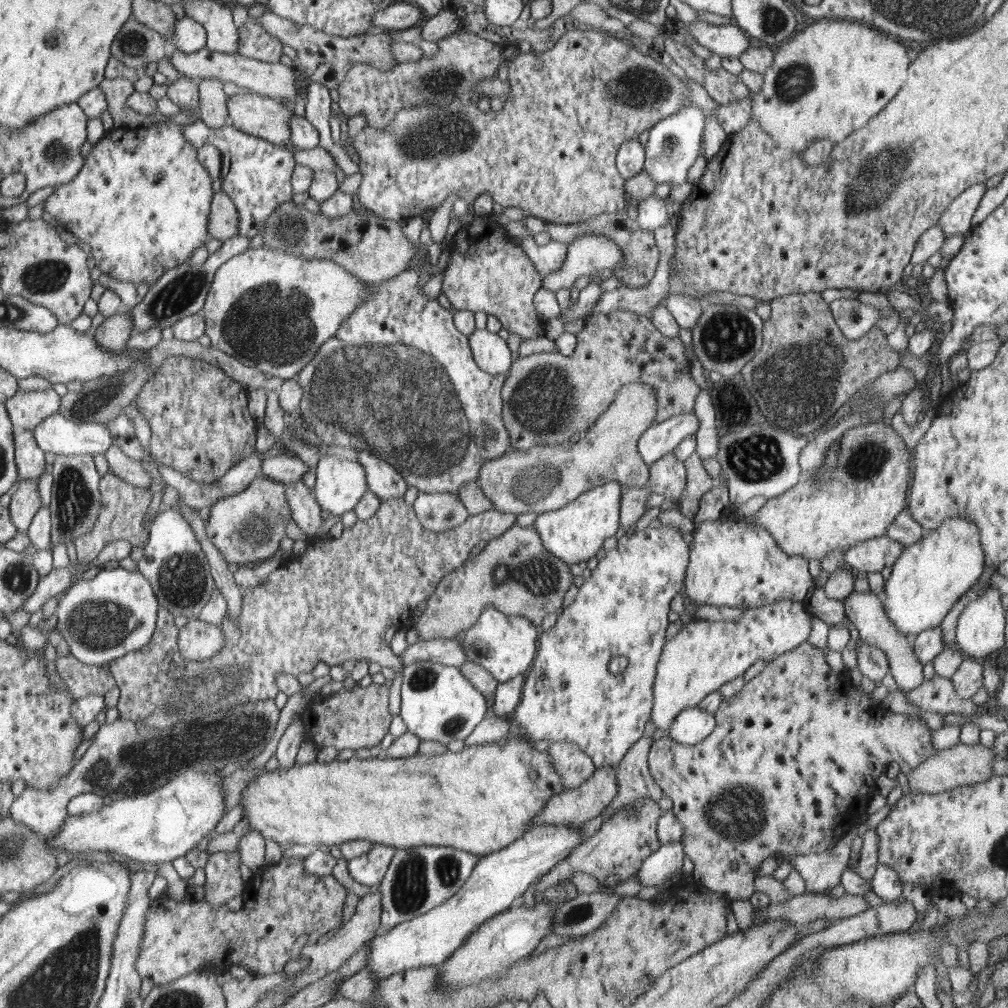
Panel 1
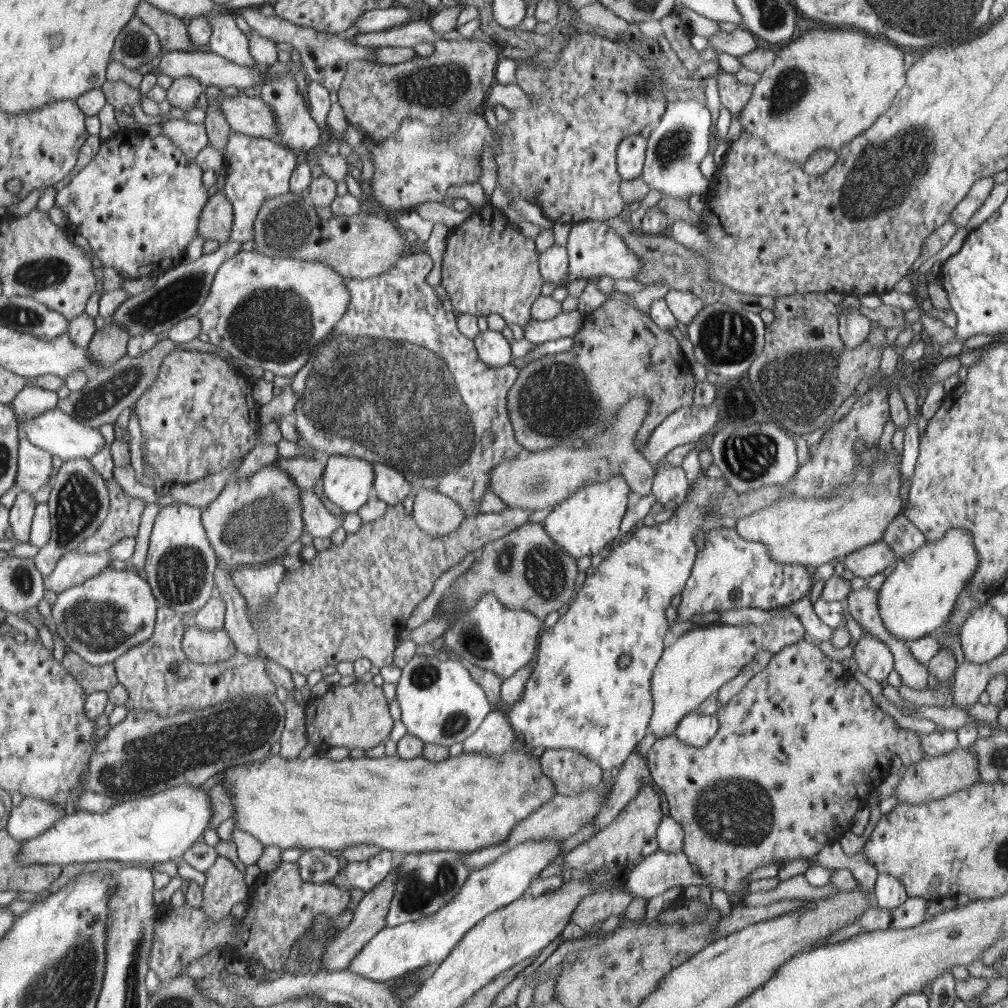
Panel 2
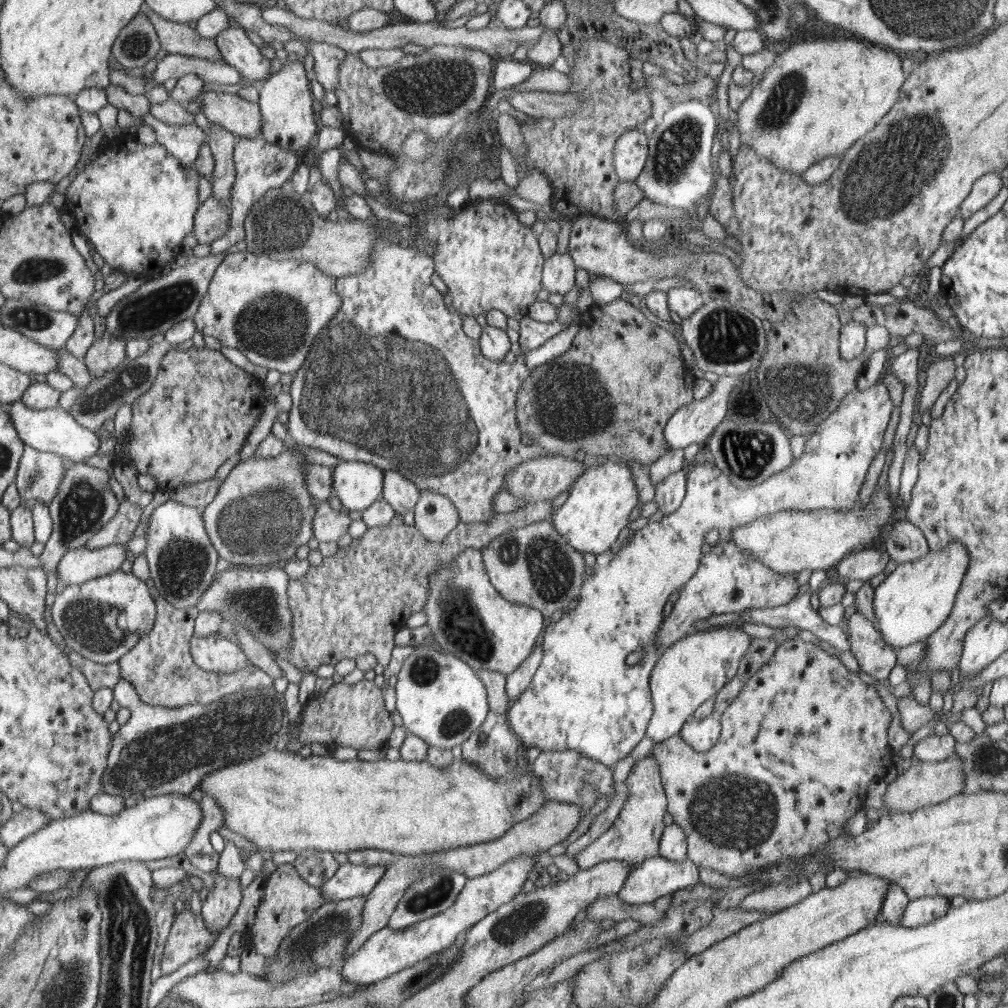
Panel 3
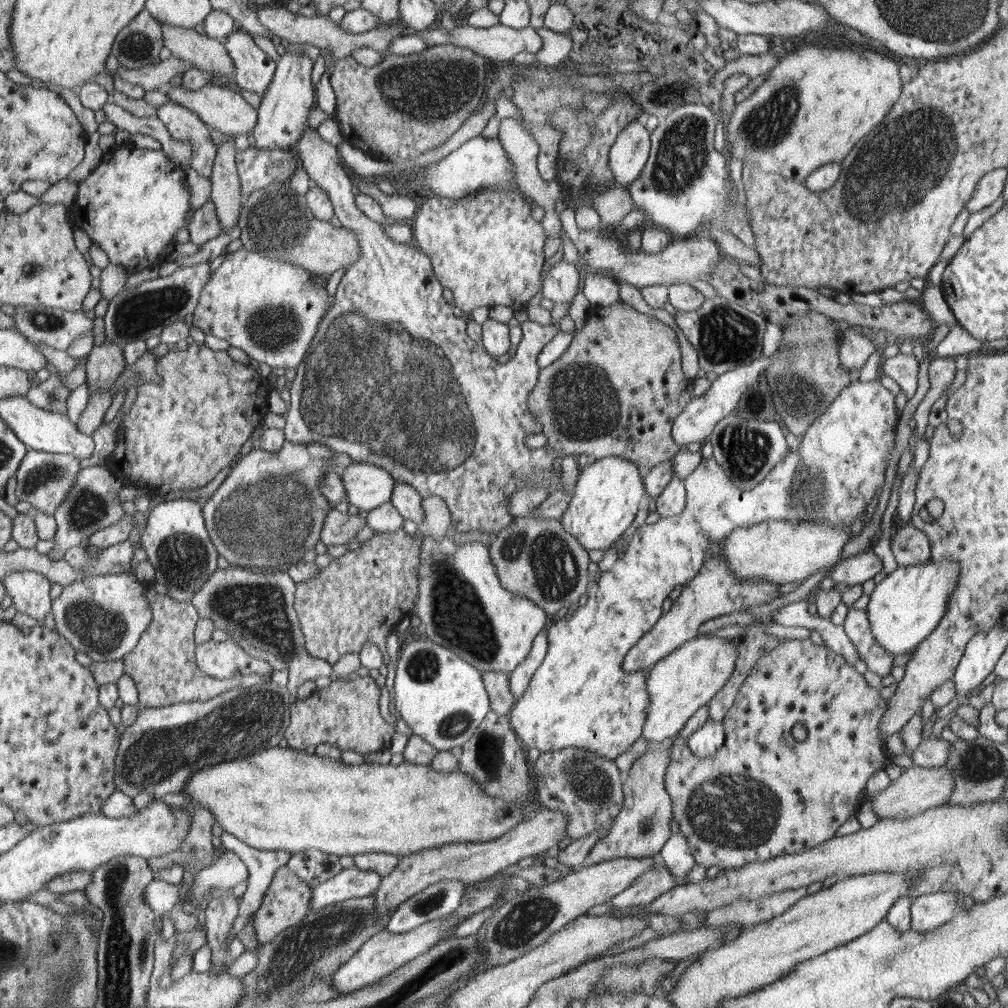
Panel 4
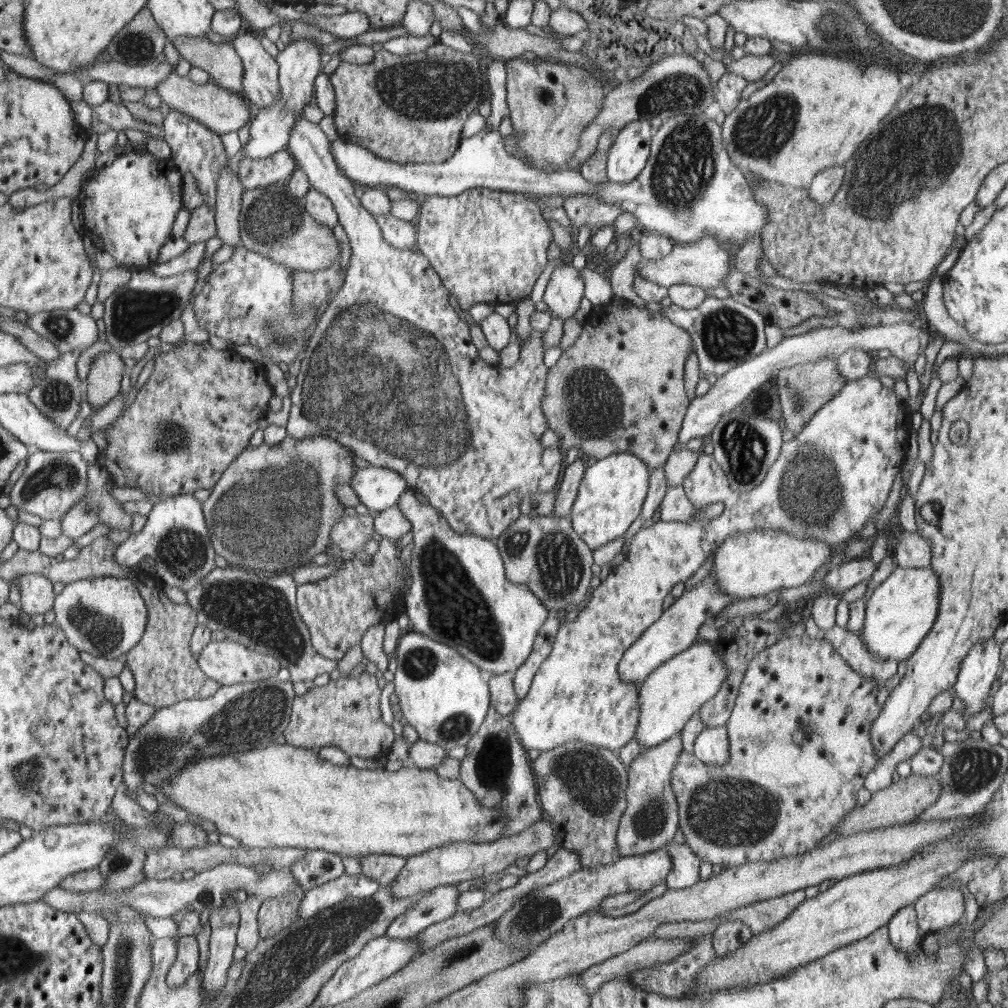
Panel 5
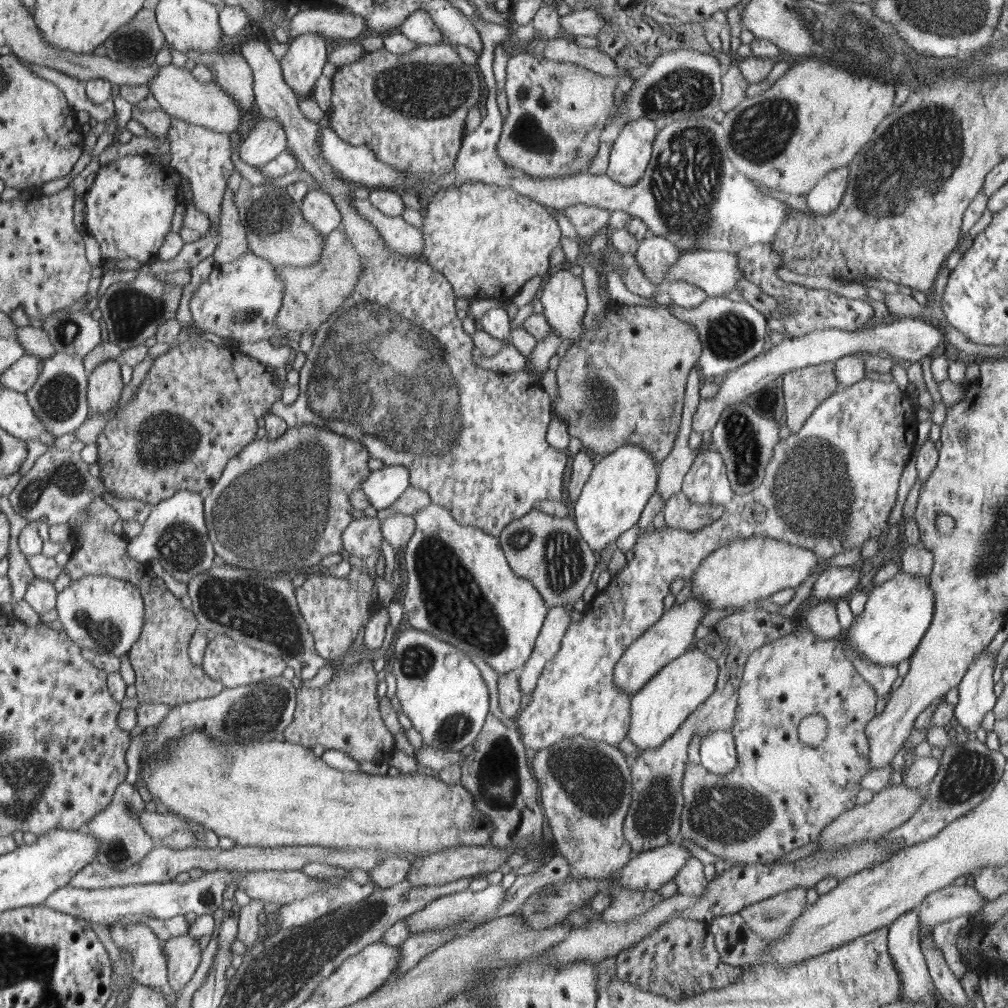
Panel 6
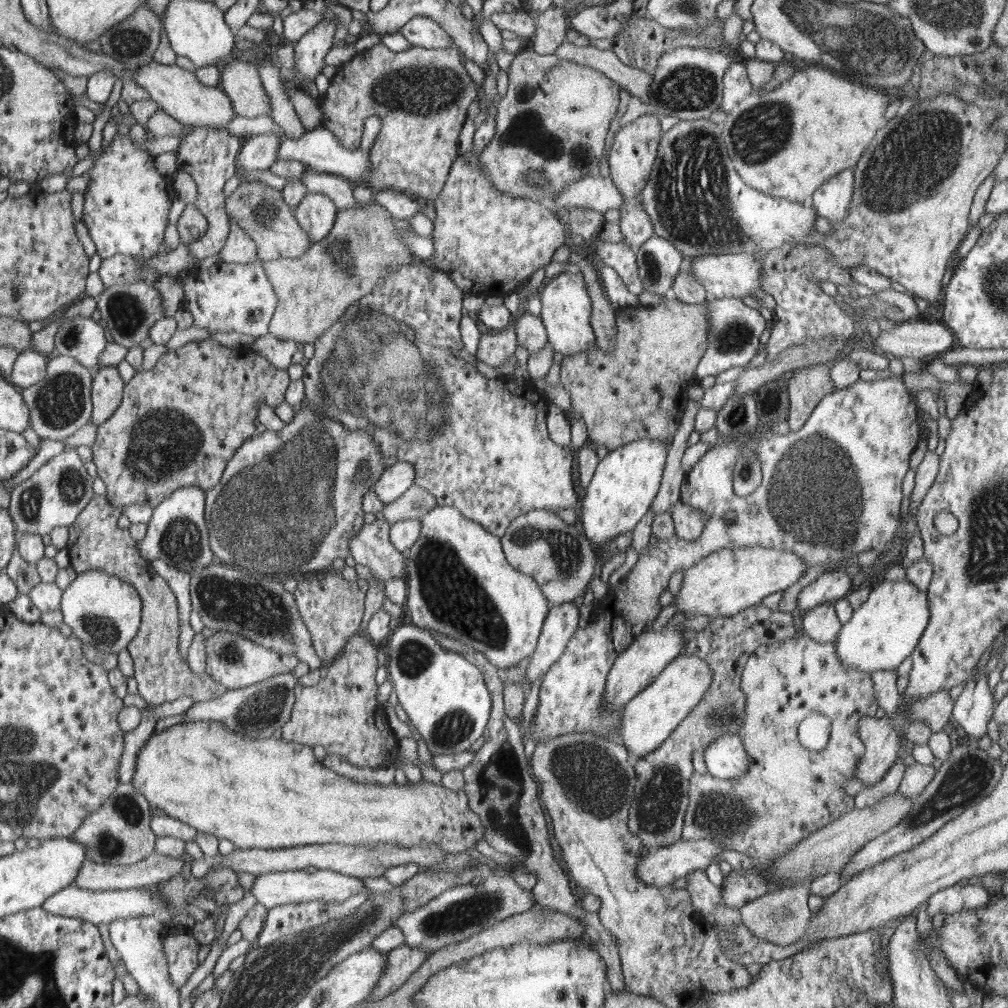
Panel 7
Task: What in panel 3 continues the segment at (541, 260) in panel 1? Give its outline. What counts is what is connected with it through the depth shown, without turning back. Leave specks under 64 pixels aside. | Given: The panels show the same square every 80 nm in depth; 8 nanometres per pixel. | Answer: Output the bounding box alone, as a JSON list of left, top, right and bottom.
[541,251,596,313]

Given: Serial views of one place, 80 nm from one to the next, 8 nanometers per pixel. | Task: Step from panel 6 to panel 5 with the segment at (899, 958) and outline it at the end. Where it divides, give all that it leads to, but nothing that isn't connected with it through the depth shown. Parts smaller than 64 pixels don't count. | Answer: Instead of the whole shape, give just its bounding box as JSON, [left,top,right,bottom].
[887,904,922,952]

